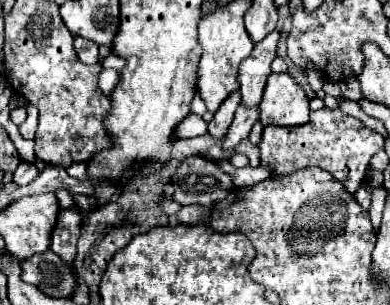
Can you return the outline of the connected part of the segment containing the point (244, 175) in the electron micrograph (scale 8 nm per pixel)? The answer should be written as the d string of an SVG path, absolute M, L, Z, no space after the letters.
M207 155L207 159L215 161L219 167L223 167L223 171L227 171L235 183L235 187L253 187L265 179L271 177L271 167L241 167L241 169L235 169L227 159L213 159Z

